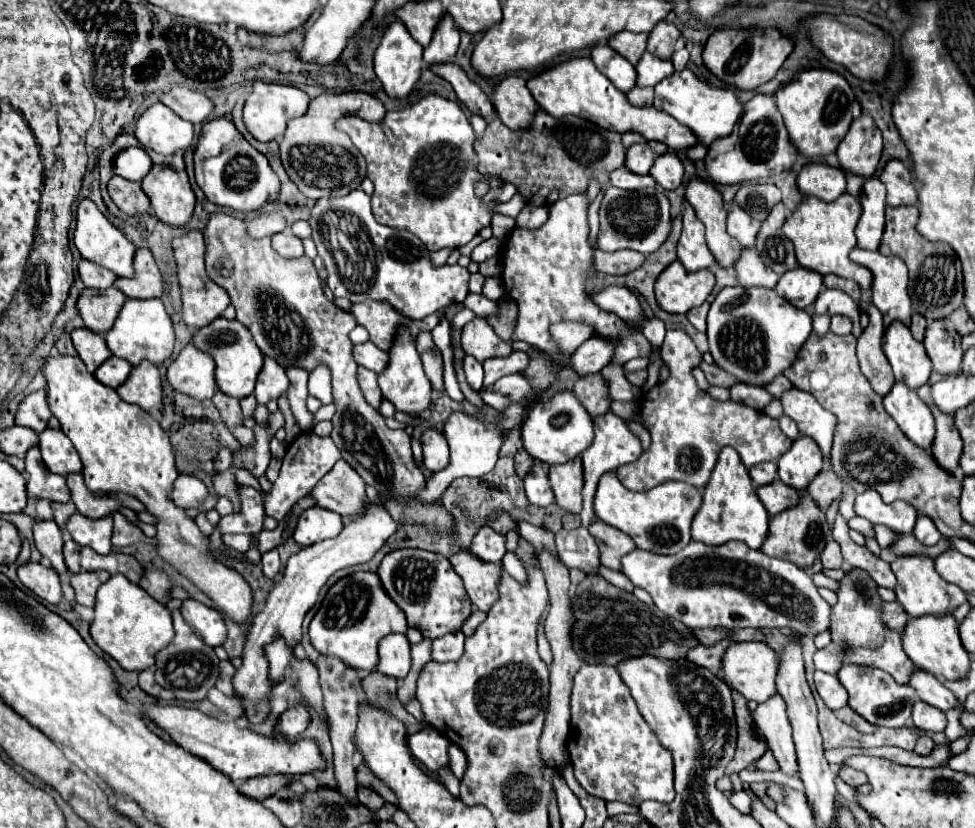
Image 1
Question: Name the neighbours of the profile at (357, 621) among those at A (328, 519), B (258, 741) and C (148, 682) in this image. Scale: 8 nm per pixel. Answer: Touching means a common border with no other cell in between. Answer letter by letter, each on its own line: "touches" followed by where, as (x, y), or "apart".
A: apart
B: apart
C: apart

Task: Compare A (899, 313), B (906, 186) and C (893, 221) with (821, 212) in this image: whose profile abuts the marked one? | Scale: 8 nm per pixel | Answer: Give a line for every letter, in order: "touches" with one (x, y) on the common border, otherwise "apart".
A: touches (864, 266)
B: apart
C: apart

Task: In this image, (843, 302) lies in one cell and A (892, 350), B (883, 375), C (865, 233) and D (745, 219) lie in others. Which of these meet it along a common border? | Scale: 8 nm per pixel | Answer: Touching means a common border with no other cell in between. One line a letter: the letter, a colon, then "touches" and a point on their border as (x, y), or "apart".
A: apart
B: touches (857, 307)
C: apart
D: apart

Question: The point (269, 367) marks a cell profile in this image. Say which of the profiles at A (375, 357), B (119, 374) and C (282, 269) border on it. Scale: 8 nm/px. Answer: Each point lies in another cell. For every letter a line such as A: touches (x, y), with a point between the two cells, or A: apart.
A: apart
B: apart
C: touches (275, 360)

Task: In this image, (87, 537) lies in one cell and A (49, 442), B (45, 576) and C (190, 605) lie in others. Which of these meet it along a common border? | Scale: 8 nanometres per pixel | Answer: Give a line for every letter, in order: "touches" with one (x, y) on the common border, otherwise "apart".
A: apart
B: apart
C: apart

